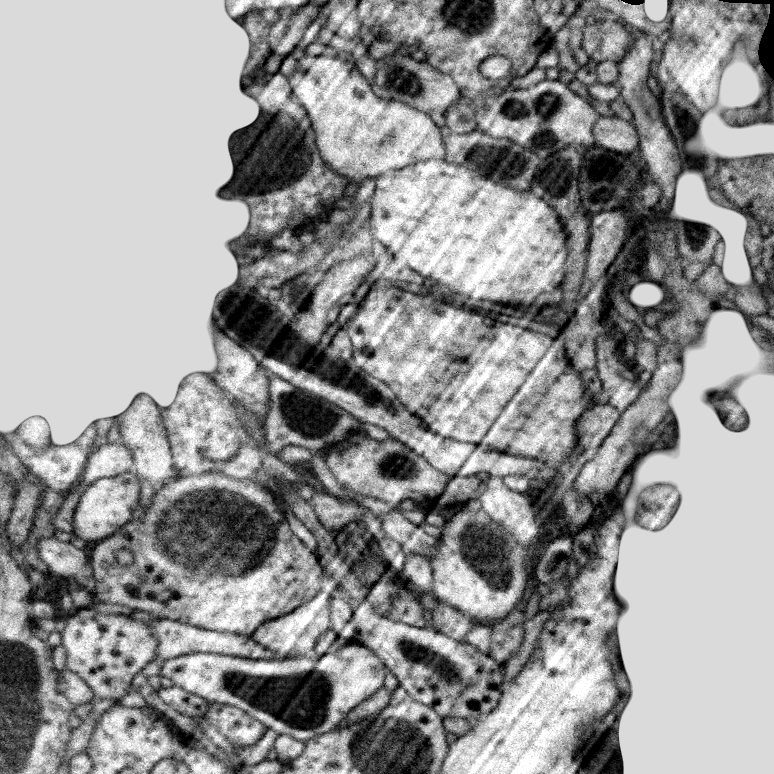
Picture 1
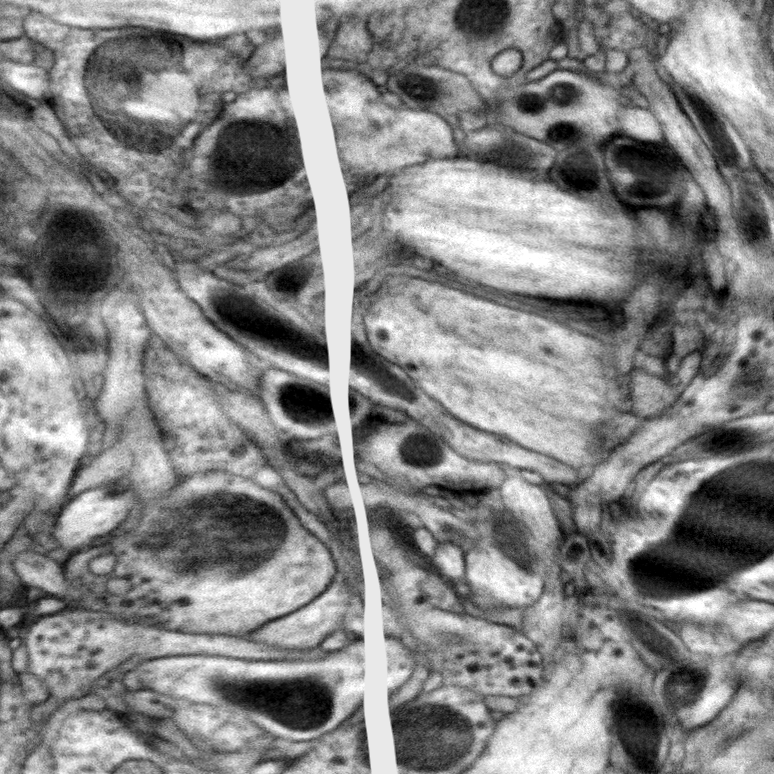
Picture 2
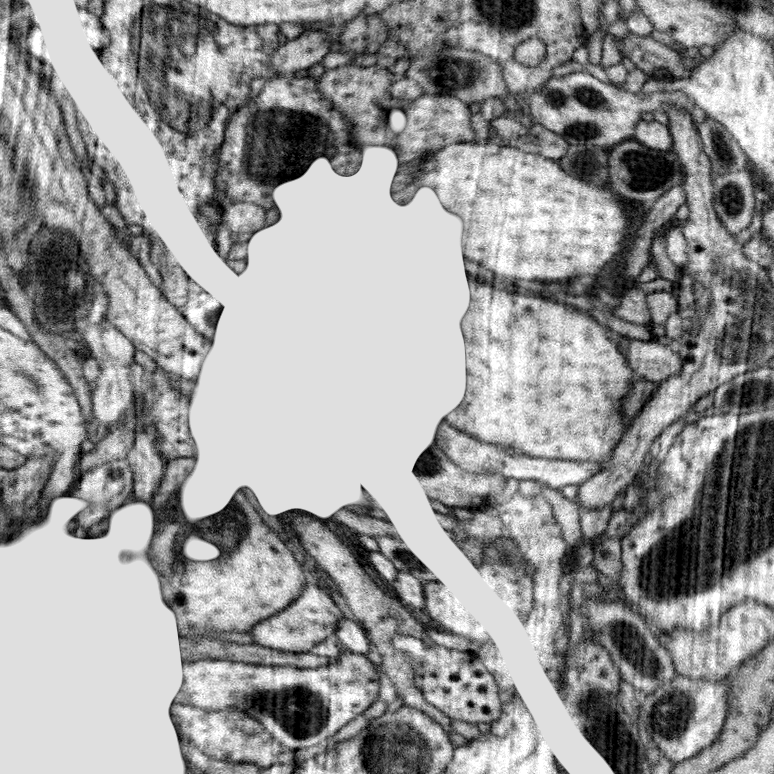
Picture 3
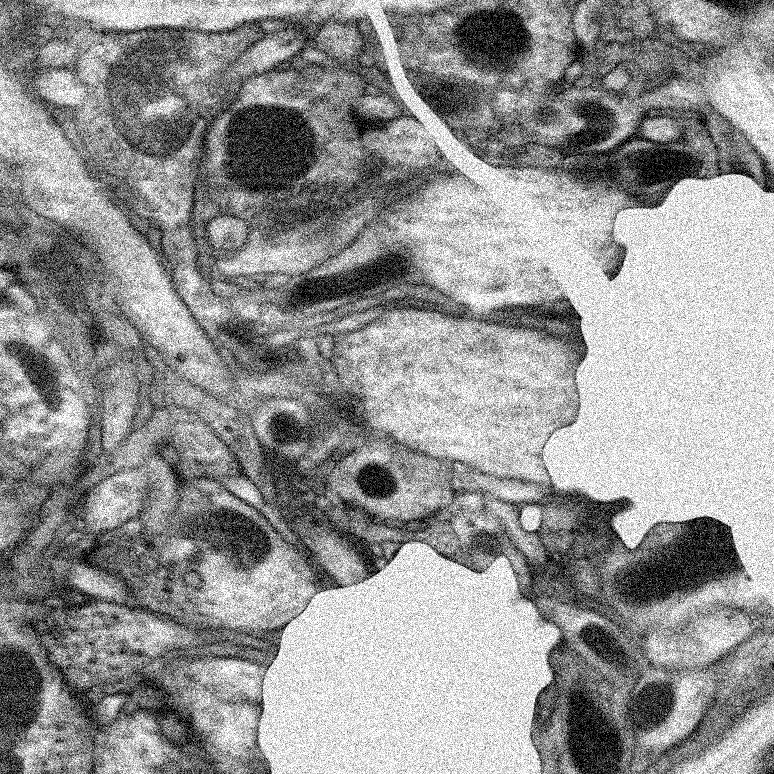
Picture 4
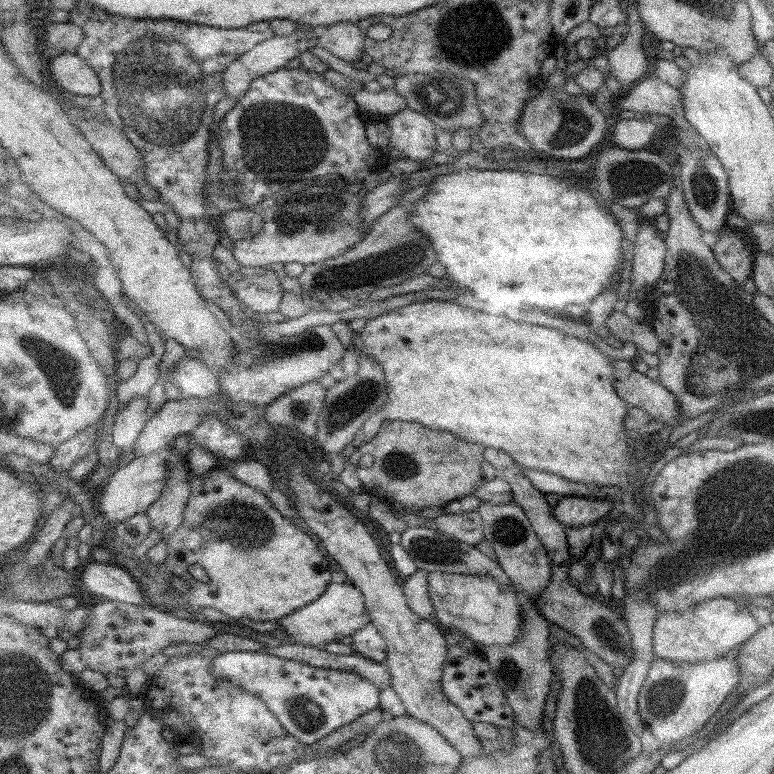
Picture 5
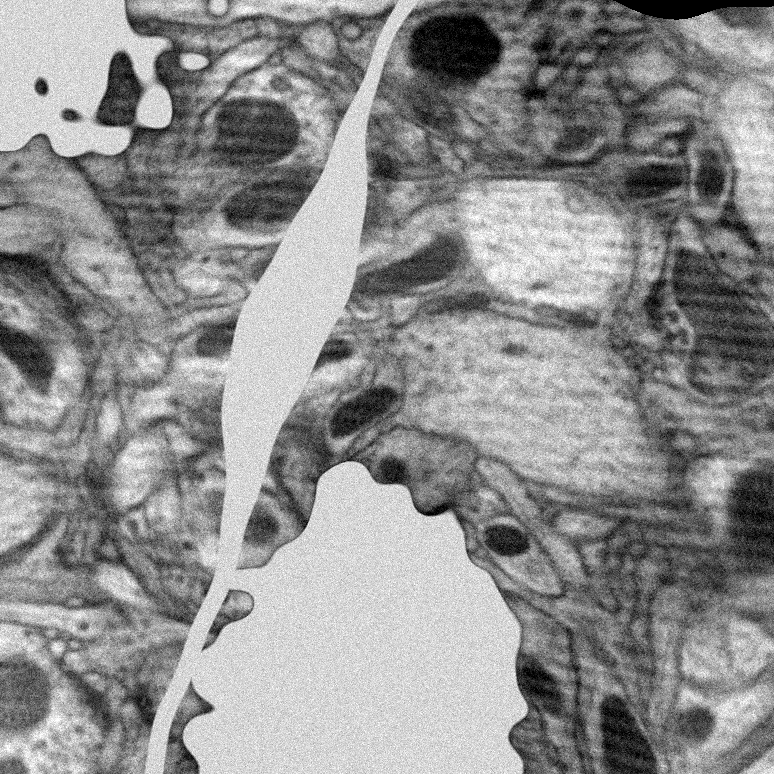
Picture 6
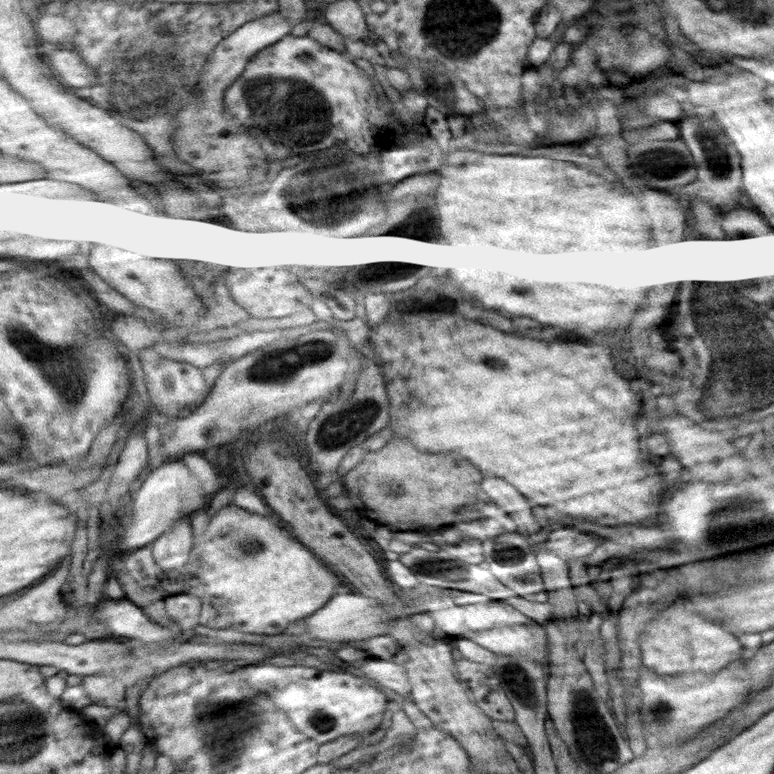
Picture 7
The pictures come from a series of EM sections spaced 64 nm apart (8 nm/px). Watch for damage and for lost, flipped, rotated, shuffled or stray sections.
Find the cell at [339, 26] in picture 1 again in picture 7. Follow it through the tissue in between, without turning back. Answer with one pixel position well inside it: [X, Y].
[348, 17]

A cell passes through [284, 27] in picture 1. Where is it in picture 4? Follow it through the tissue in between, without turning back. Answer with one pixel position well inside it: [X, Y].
[267, 55]

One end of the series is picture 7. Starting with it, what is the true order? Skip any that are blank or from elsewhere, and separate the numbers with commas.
7, 6, 5, 4, 3, 2, 1

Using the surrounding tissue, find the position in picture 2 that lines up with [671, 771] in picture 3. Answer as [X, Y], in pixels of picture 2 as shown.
[690, 734]

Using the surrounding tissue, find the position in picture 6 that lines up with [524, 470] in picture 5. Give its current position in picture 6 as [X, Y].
[517, 480]

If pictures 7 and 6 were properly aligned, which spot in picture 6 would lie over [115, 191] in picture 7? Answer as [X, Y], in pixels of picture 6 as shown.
[89, 216]

